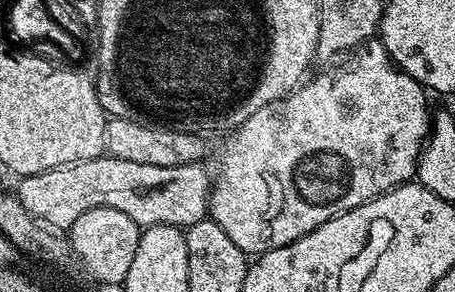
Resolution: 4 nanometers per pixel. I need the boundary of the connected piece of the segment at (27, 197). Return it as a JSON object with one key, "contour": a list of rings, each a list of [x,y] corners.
{"contour":[[[103,156],[100,158],[93,158],[92,160],[84,160],[83,162],[73,162],[70,166],[61,166],[55,170],[45,170],[39,174],[28,174],[21,179],[22,182],[16,187],[16,193],[19,200],[24,204],[24,208],[28,208],[28,212],[34,217],[41,220],[41,222],[49,222],[55,228],[69,228],[73,222],[80,220],[80,216],[84,216],[84,212],[88,212],[88,208],[116,208],[116,212],[124,212],[124,216],[128,216],[134,221],[139,228],[148,226],[177,226],[185,228],[201,222],[203,218],[207,217],[208,207],[210,205],[210,191],[212,189],[211,175],[206,175],[206,170],[202,166],[198,166],[197,161],[185,162],[179,166],[157,166],[156,164],[136,164],[136,160],[124,160],[123,158],[111,158]]]}

